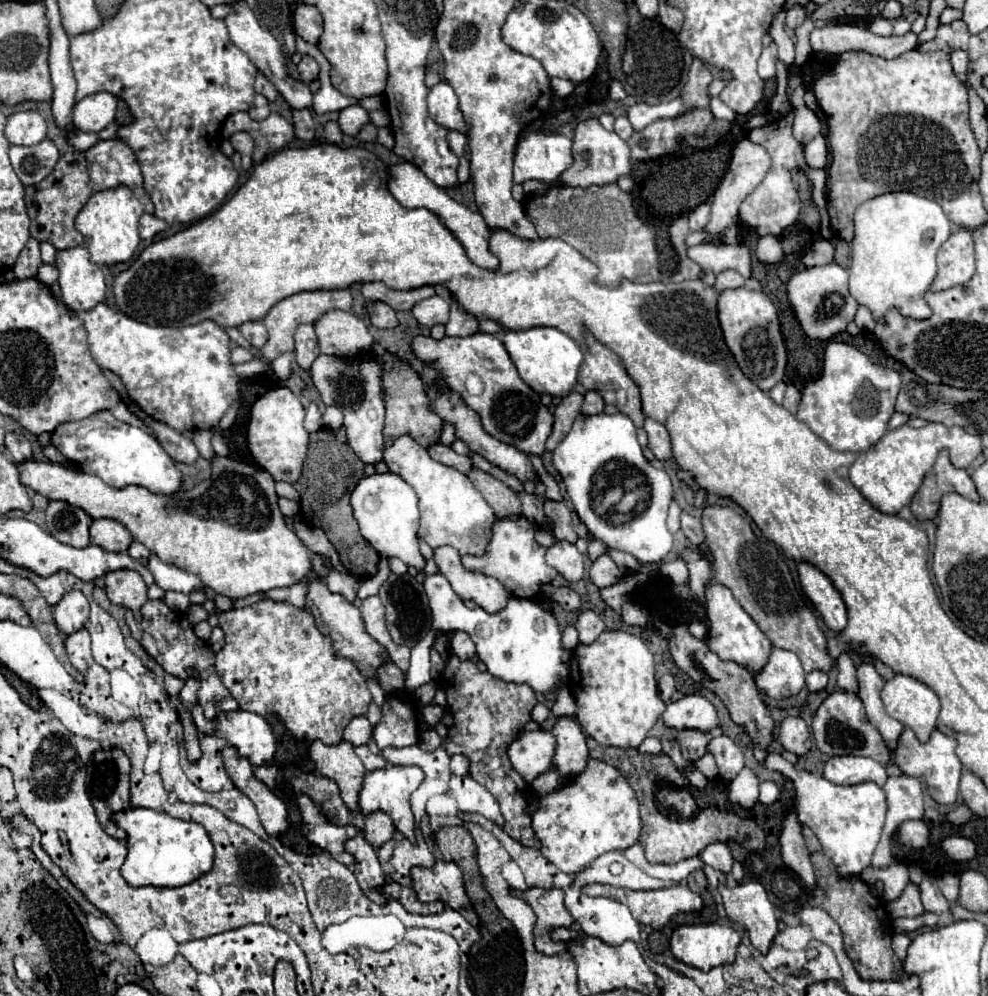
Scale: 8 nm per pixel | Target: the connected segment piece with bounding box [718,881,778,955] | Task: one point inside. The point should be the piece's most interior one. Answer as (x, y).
(747, 904)

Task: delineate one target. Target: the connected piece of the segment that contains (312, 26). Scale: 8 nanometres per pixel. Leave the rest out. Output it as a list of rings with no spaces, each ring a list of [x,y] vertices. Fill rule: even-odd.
[[[300,3],[298,9],[294,11],[294,29],[296,29],[298,37],[316,45],[320,35],[322,35],[322,15],[320,15],[320,11],[314,5]]]

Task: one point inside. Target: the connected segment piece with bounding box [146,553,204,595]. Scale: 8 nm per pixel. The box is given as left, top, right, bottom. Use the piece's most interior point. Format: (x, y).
(168, 576)

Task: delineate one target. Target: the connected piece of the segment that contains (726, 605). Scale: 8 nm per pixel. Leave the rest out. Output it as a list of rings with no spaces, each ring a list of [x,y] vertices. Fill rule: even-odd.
[[[718,581],[706,583],[706,615],[710,621],[710,631],[708,631],[706,643],[720,659],[736,661],[736,663],[748,667],[750,671],[758,671],[766,665],[772,643],[758,629],[754,619],[742,609],[742,605],[738,605],[738,601],[730,593],[730,589],[720,585]]]

